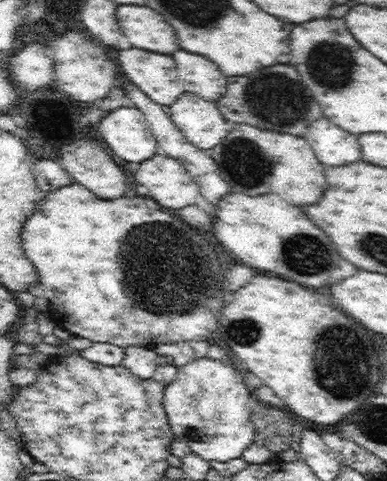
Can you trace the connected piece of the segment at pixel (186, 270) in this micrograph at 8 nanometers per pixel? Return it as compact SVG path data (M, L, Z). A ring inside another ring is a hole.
M72 183L66 187L60 187L45 194L44 201L40 203L40 207L34 211L34 215L26 221L22 231L22 247L26 257L34 263L42 289L44 289L44 297L50 301L50 313L54 315L56 323L60 327L69 331L72 336L86 337L93 342L112 343L120 347L130 347L137 345L138 347L155 348L158 343L178 343L179 341L210 341L210 333L216 327L216 319L220 309L224 307L224 275L222 275L222 267L218 263L216 251L214 247L202 237L198 235L196 229L192 229L190 225L184 225L184 221L180 217L170 215L164 209L152 209L150 205L146 205L146 199L142 197L134 197L126 199L114 199L114 201L104 201L98 199L92 191L86 189L83 185Z

